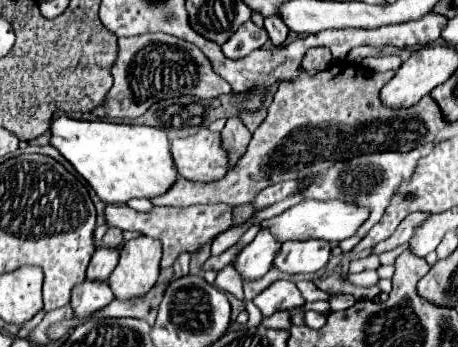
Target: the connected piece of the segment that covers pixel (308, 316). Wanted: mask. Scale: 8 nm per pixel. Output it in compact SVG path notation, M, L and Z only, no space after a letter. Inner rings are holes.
M307 310L303 320L311 328L321 328L325 324L325 320L327 320L327 314L321 314L321 312L315 312L315 310Z

